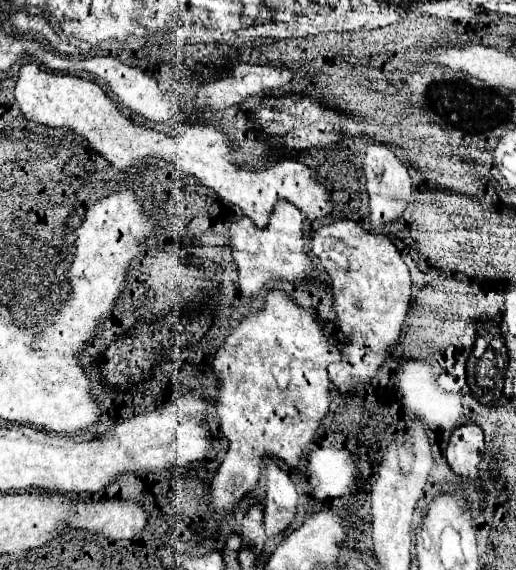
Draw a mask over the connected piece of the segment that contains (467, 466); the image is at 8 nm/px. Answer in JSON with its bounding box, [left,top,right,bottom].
[446,422,484,482]

